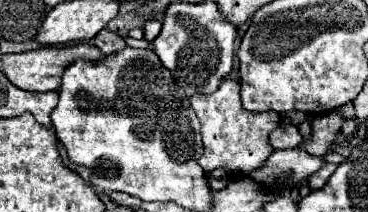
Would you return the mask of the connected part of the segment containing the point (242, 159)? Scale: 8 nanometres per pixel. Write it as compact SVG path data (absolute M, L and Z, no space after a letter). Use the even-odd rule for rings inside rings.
M225 78L221 86L209 96L193 96L191 106L201 120L201 136L203 136L203 156L199 158L199 166L205 172L215 168L225 168L231 178L243 176L255 168L259 168L265 158L273 152L269 144L269 134L281 124L277 112L247 112L241 104L239 82Z

